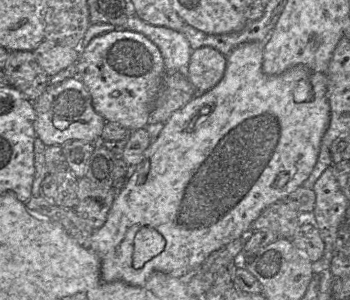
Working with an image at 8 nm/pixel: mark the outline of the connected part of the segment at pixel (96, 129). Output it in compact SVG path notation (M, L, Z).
M78 77L48 85L45 91L32 101L36 112L35 132L41 141L48 146L63 146L72 140L92 143L101 142L105 119L95 111L89 91Z

